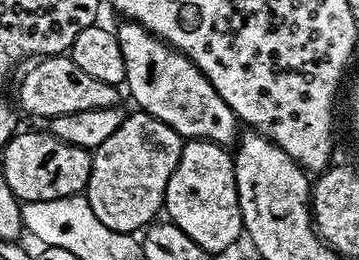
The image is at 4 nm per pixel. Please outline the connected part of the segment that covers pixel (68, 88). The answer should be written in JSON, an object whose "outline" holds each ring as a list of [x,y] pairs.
{"outline":[[[67,54],[49,55],[32,65],[20,83],[18,107],[21,112],[29,111],[32,115],[41,115],[44,121],[51,121],[56,115],[117,106],[117,88],[106,81],[98,81],[98,77],[90,77],[90,73],[83,69],[78,69],[78,65],[74,65],[74,61]]]}

